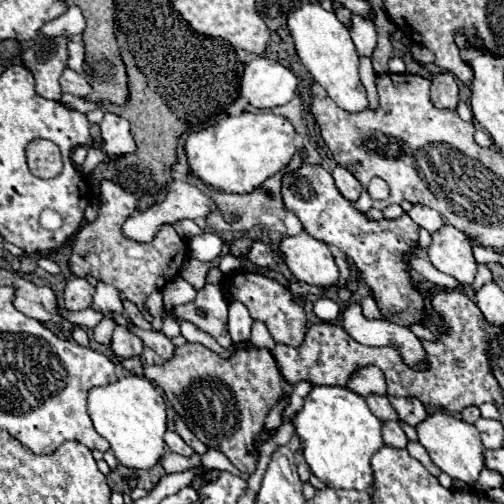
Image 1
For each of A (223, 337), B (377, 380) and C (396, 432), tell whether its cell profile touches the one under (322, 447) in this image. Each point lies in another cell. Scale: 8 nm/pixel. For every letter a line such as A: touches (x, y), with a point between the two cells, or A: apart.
A: apart
B: touches (354, 391)
C: touches (381, 434)

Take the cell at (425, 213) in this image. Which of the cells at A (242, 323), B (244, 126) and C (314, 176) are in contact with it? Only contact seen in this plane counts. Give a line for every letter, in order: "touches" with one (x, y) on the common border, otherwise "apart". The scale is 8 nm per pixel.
A: apart
B: apart
C: touches (412, 220)

